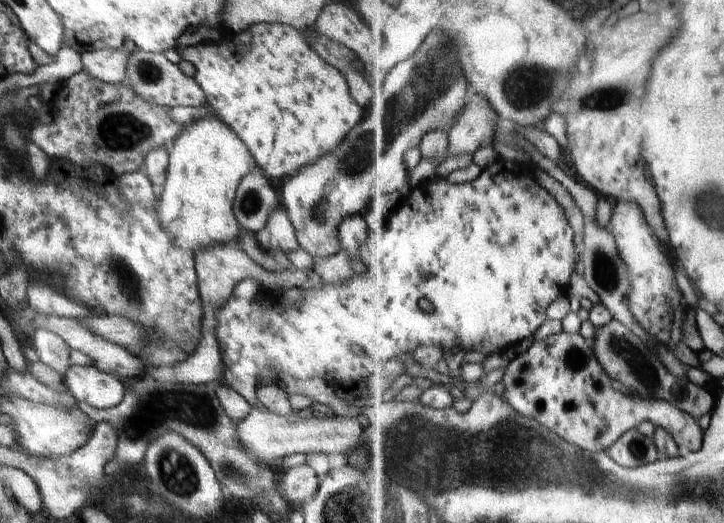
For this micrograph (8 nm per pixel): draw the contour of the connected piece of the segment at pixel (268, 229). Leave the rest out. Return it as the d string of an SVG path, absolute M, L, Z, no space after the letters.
M281 204L270 214L268 226L264 226L254 234L260 248L270 254L270 251L282 251L288 255L300 247L295 235L294 227L290 222L287 210Z

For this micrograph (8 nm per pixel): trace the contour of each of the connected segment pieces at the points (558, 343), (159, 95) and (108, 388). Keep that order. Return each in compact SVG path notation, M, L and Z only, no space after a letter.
M565 328L560 333L535 342L528 352L517 355L507 366L502 382L506 386L504 397L520 414L536 418L552 432L590 452L608 451L622 436L638 429L644 421L666 428L684 452L698 452L705 443L706 431L700 426L699 420L688 412L662 398L649 400L639 395L630 396L625 389L615 390L612 377L598 358L594 342L581 336L577 330Z
M140 49L131 52L126 60L126 83L130 84L130 88L134 88L138 98L142 98L146 102L154 102L158 106L209 108L206 94L196 84L196 80L184 74L177 64L170 62L166 56L160 53Z
M91 364L70 366L65 378L68 390L77 401L86 402L98 410L112 408L123 399L126 386Z

